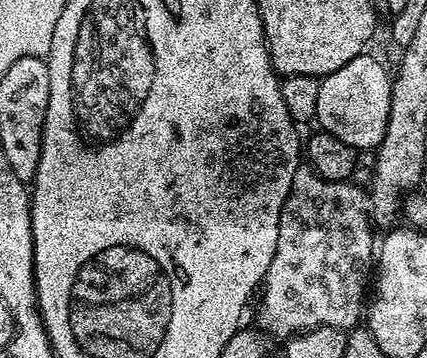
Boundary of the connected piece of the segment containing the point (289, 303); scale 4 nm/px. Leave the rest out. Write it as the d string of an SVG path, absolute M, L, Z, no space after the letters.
M300 168L293 176L291 191L287 193L283 211L279 213L277 248L268 262L258 295L257 326L264 335L272 334L275 338L290 340L297 334L322 326L350 331L360 325L365 314L365 299L369 294L369 279L373 274L377 234L375 238L371 222L367 219L368 195L366 198L357 187L351 185L350 181L327 180L310 168Z

